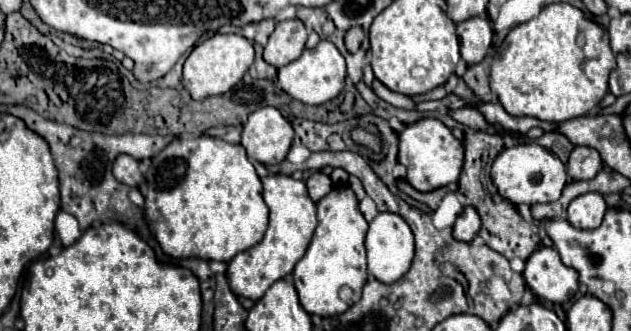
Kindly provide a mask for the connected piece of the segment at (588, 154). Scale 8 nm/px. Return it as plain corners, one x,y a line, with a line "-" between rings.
576,146
568,158
566,168
574,180
592,180
602,168
602,158
594,148

